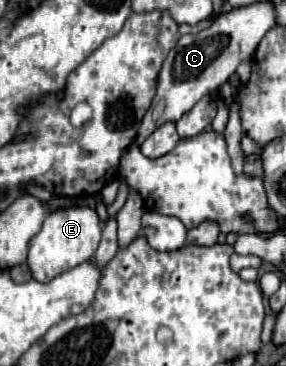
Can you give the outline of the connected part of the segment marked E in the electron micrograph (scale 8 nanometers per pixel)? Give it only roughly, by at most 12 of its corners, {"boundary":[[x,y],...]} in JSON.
{"boundary":[[92,207],[52,211],[30,241],[32,277],[50,281],[92,259]]}

